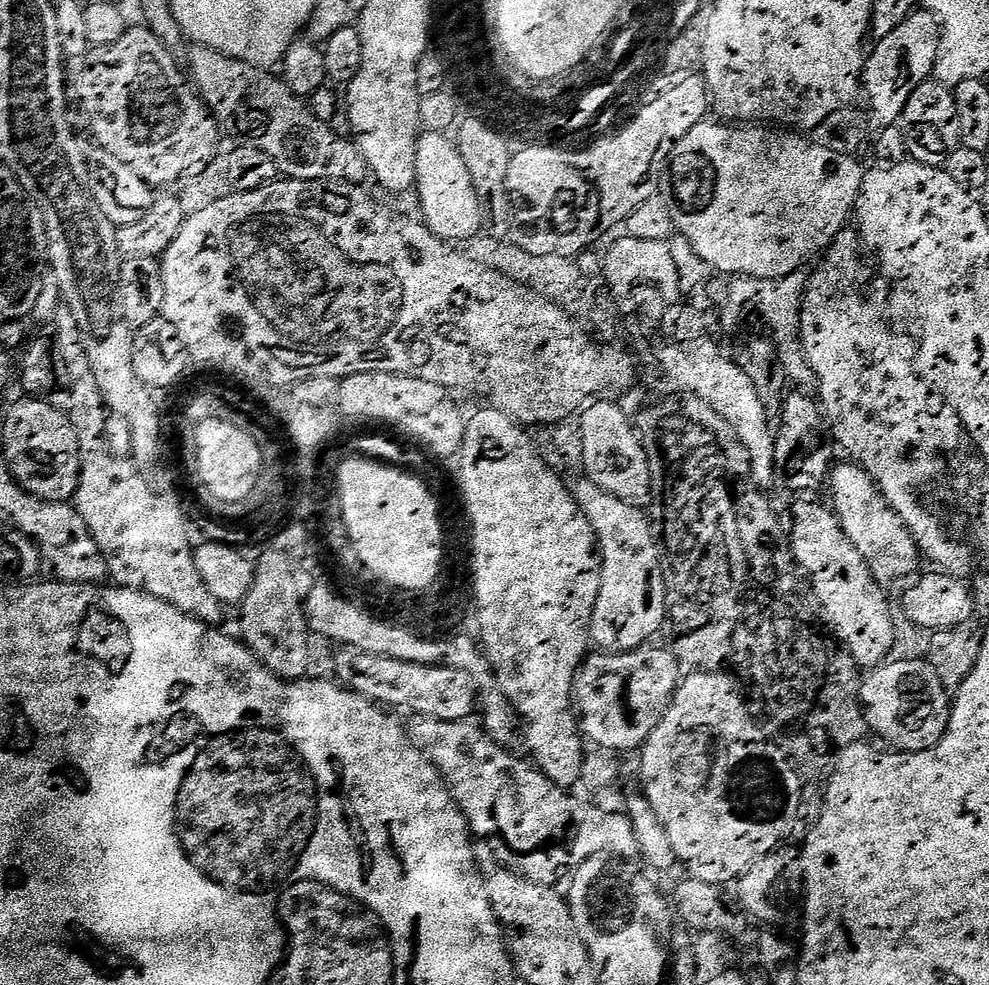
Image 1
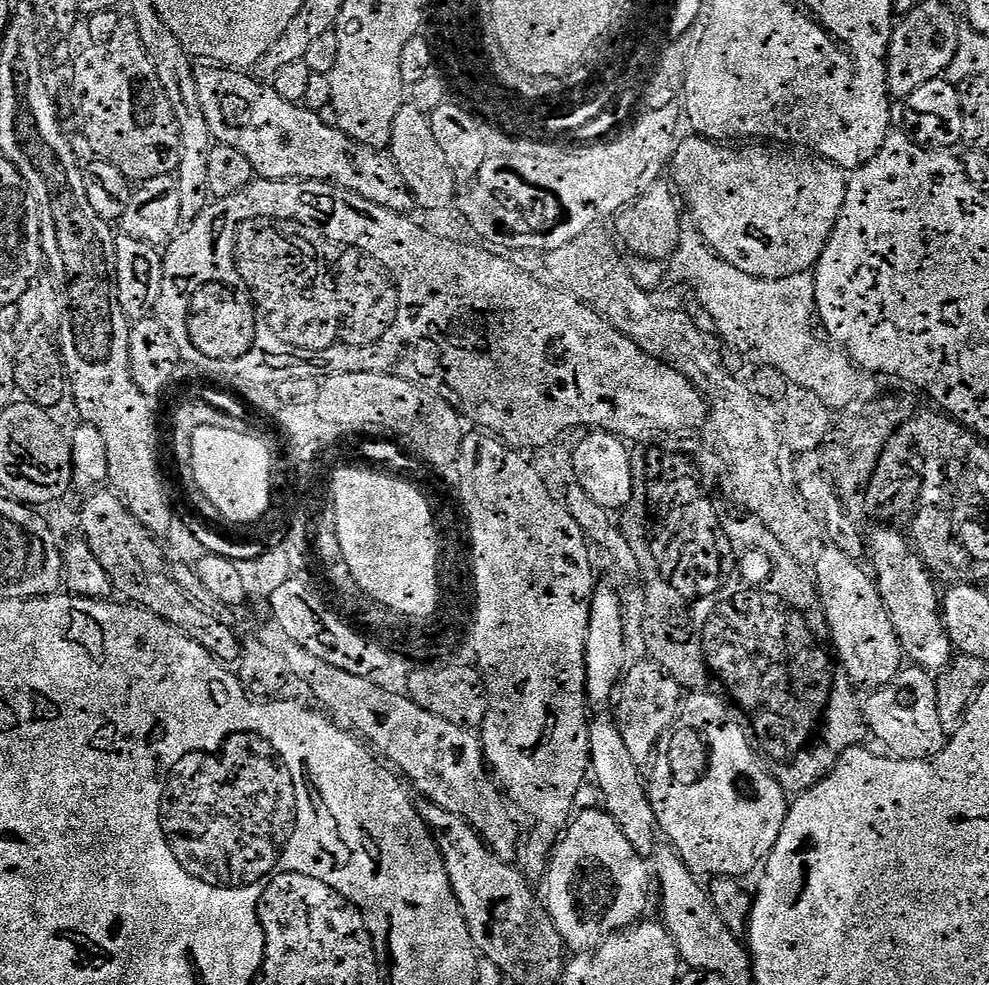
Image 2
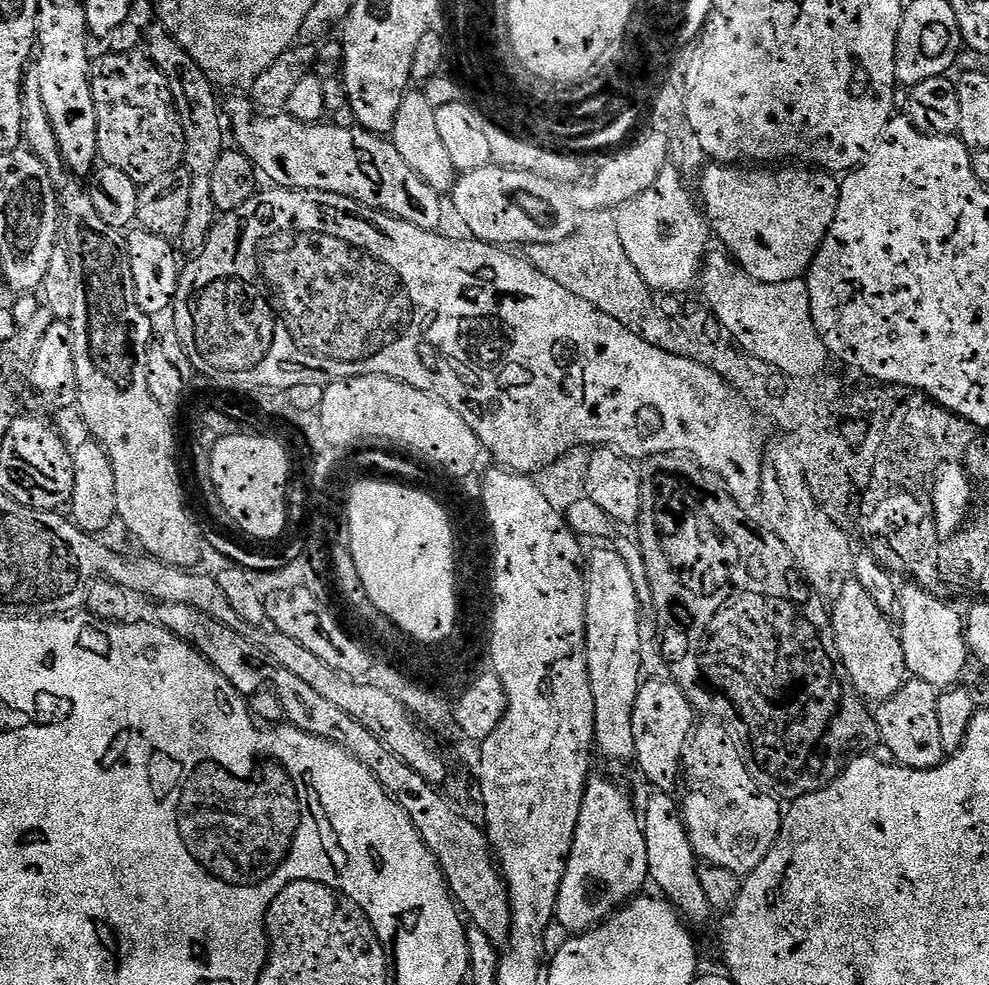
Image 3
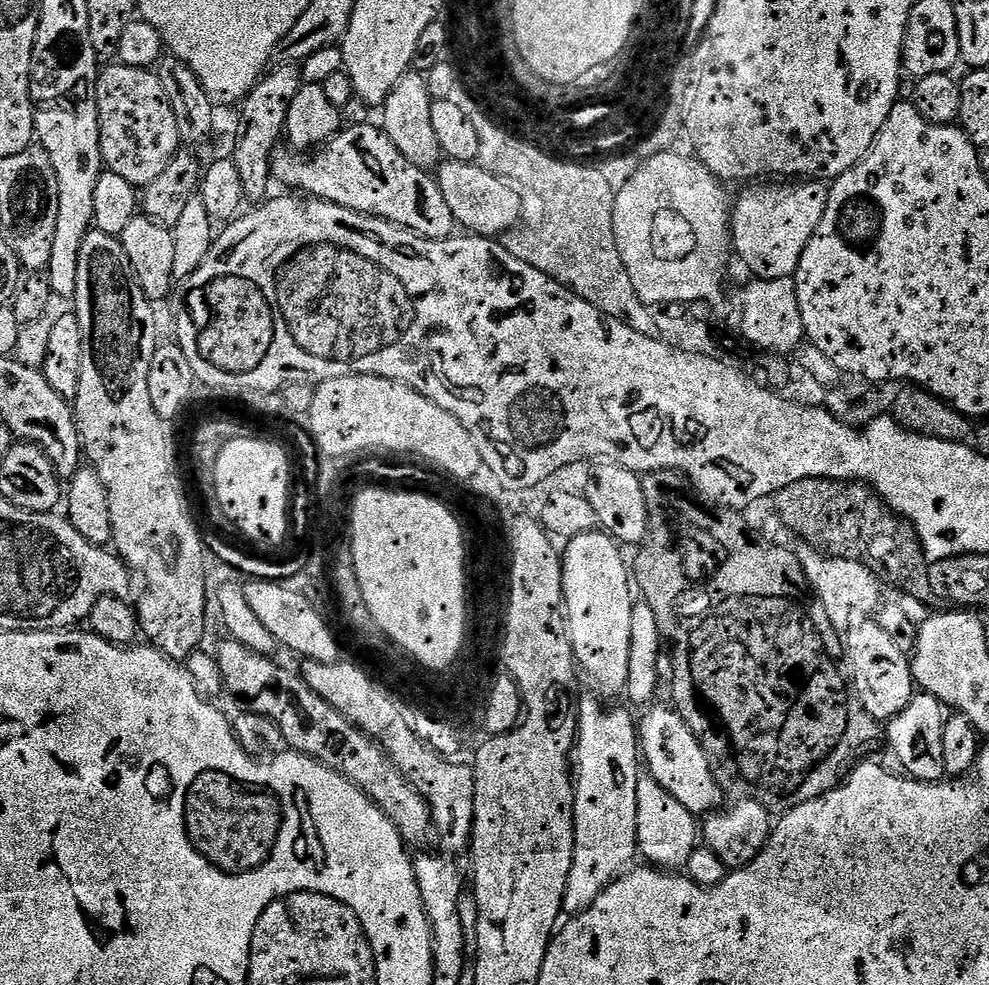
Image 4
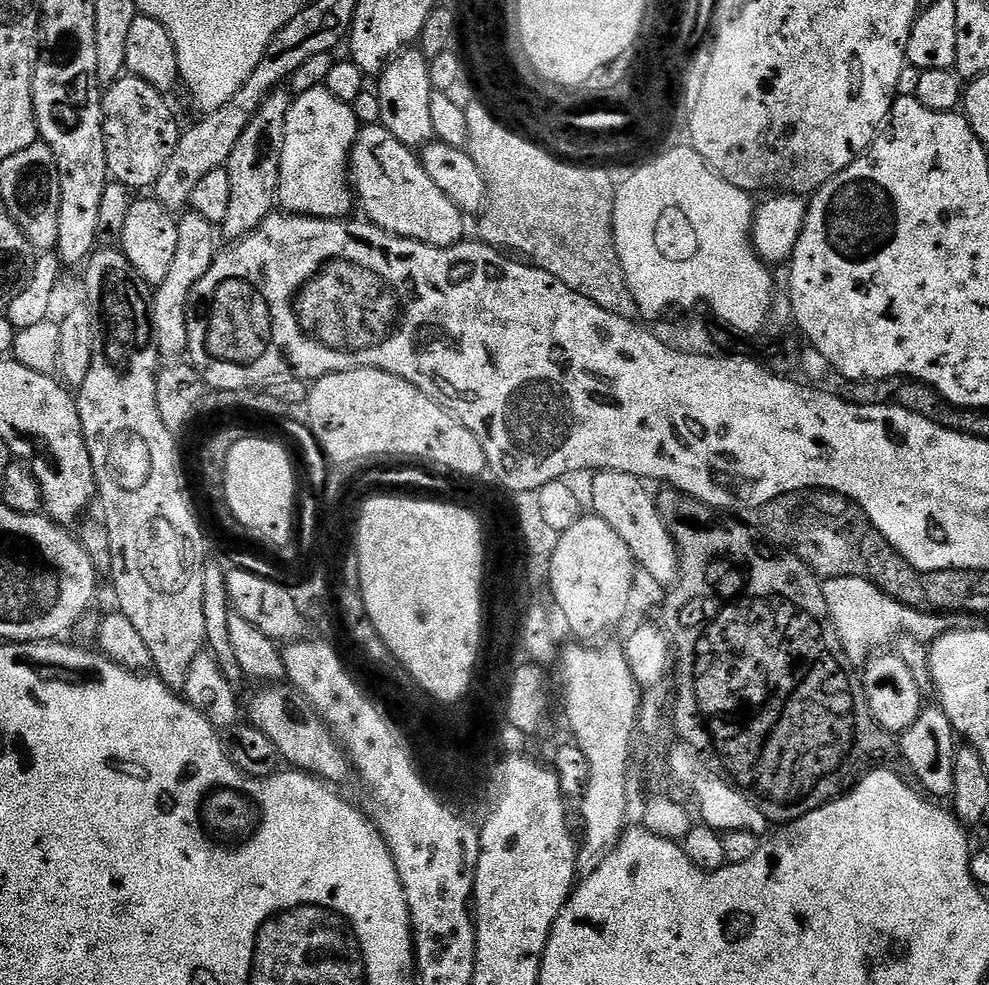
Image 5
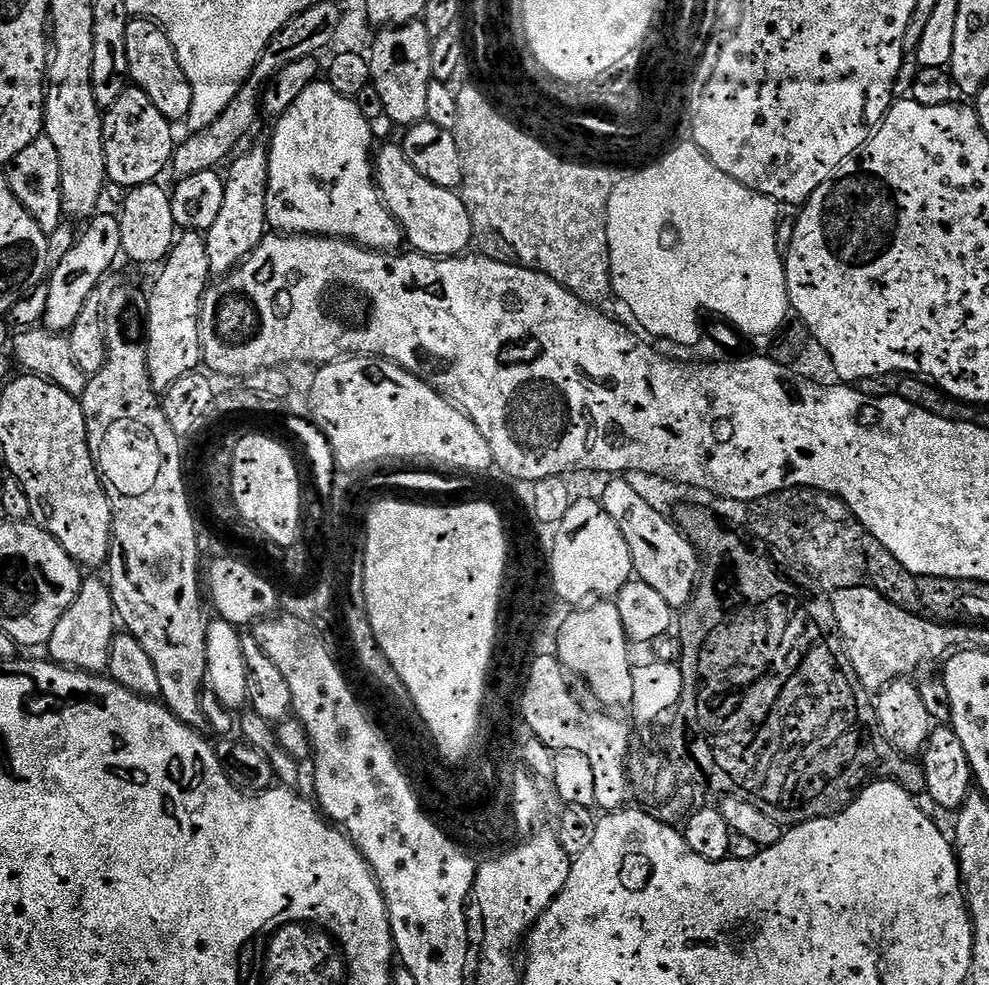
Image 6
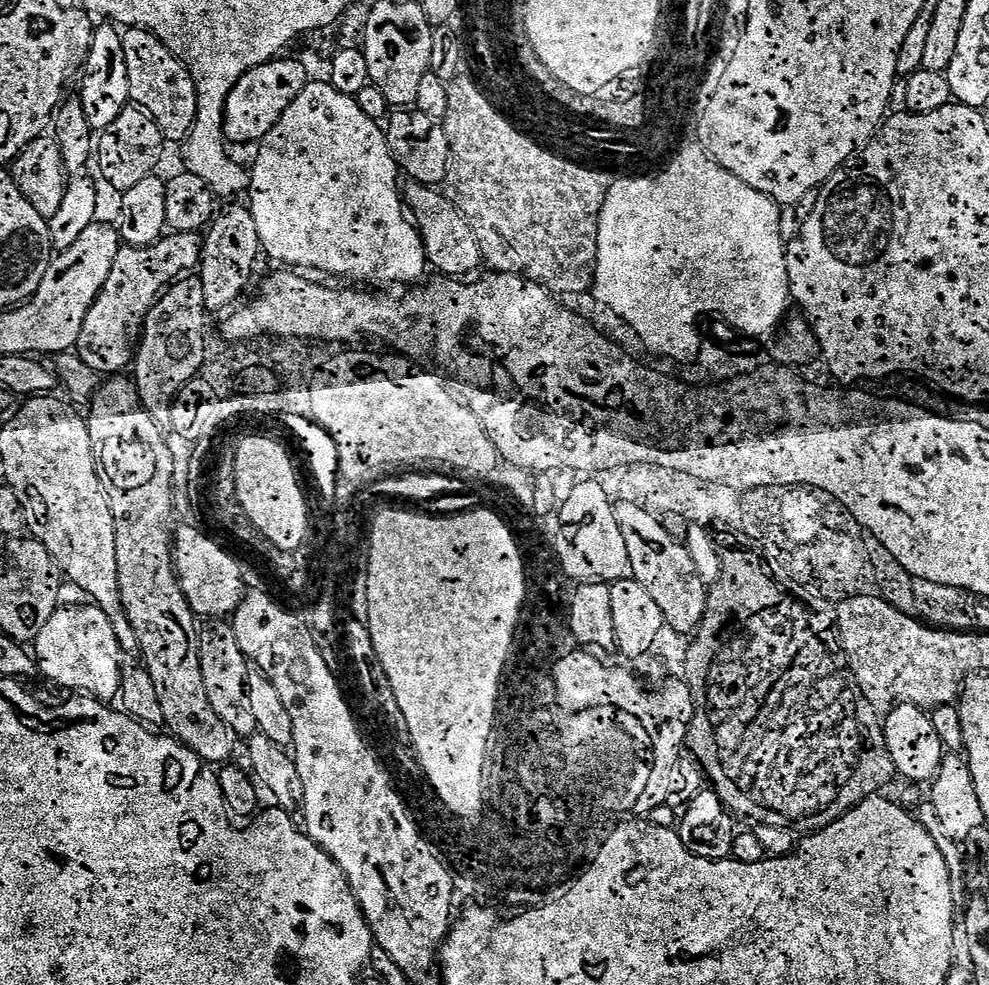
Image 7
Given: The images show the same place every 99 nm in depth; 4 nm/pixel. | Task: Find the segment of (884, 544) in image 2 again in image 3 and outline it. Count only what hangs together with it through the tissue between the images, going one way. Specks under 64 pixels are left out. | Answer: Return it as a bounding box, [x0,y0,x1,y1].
[898,582,970,690]

